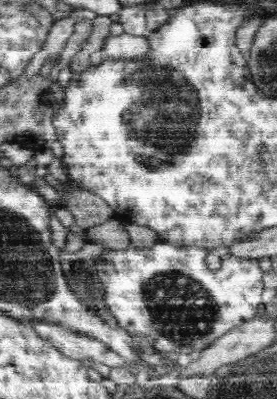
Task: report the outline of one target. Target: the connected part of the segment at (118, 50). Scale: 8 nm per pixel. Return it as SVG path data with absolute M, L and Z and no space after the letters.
M121 34L105 40L101 50L103 60L135 59L150 52L150 43L146 36Z

